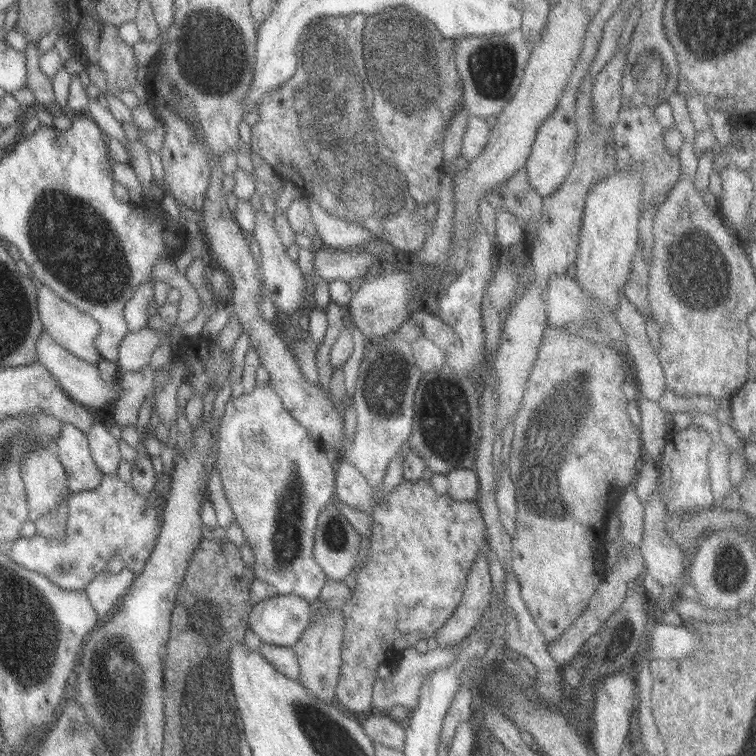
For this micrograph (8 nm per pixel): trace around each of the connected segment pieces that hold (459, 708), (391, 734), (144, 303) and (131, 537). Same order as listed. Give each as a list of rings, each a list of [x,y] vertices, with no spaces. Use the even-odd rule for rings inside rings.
[[[467,685],[460,686],[460,689],[455,693],[454,699],[451,701],[447,712],[442,720],[440,728],[440,741],[448,749],[450,746],[455,728],[463,722],[472,721],[471,718],[471,693]]]
[[[367,713],[360,720],[363,732],[374,744],[402,750],[404,739],[403,723],[389,719],[387,714]]]
[[[153,281],[144,282],[137,286],[131,298],[123,304],[123,321],[126,324],[126,332],[135,332],[150,323],[148,302],[150,301],[149,290],[153,288]]]
[[[114,474],[102,475],[99,484],[91,490],[70,493],[65,504],[66,531],[62,540],[45,538],[39,534],[24,538],[20,536],[12,542],[12,545],[4,552],[6,557],[25,570],[42,574],[52,583],[63,590],[81,590],[97,573],[101,573],[112,556],[117,556],[127,570],[140,572],[144,567],[147,557],[155,544],[159,522],[155,512],[156,499],[152,494],[142,498],[134,490],[131,484],[123,483]]]

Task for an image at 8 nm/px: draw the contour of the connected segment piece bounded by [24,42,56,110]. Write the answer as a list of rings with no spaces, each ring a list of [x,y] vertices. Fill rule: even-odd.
[[[33,42],[26,44],[25,52],[26,88],[34,96],[34,106],[38,109],[56,108],[56,103],[51,90],[51,79],[38,69],[37,46]]]

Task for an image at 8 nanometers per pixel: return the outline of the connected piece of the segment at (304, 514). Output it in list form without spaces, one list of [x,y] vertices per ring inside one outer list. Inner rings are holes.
[[[255,384],[250,394],[242,394],[237,399],[230,397],[218,425],[216,470],[234,522],[244,536],[244,544],[253,551],[251,569],[254,578],[266,582],[272,594],[293,594],[307,602],[314,601],[326,576],[313,558],[313,535],[318,515],[331,502],[334,493],[334,466],[329,464],[324,450],[311,441],[305,429],[283,410],[269,384]]]

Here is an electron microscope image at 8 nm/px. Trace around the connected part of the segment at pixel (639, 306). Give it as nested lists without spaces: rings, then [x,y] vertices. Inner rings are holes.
[[[638,238],[638,249],[632,258],[630,276],[628,276],[626,285],[623,287],[622,294],[640,315],[645,316],[650,312],[646,297],[649,274],[640,248],[640,238]]]

